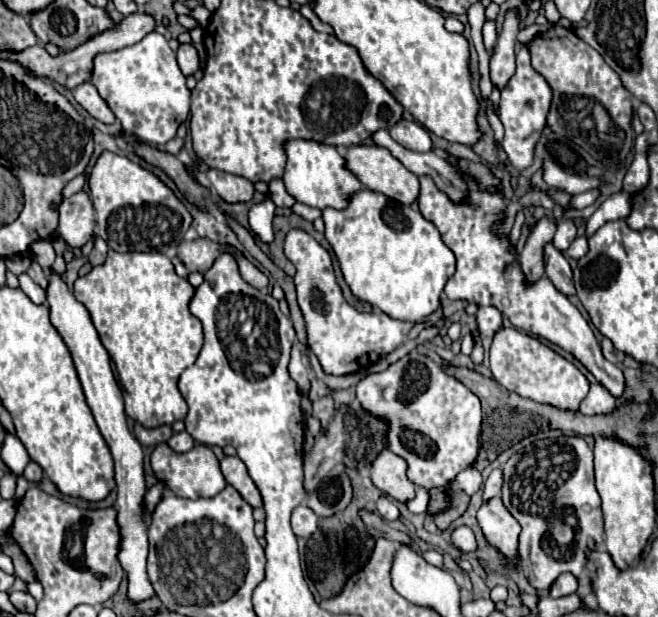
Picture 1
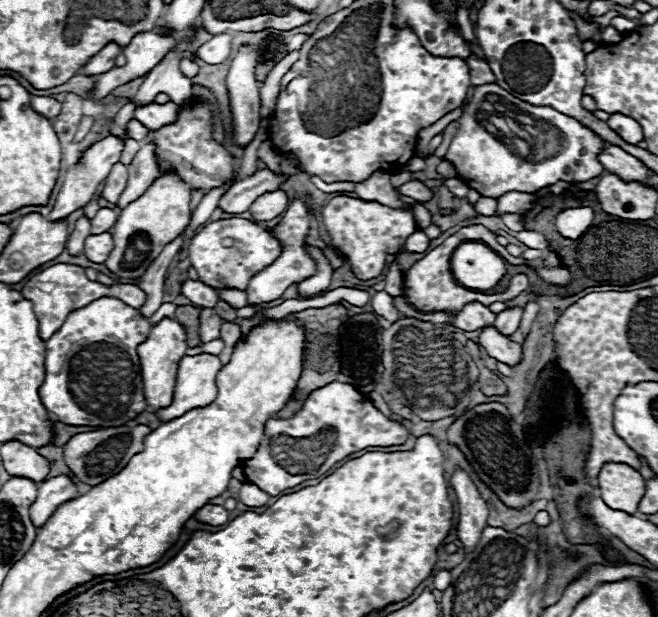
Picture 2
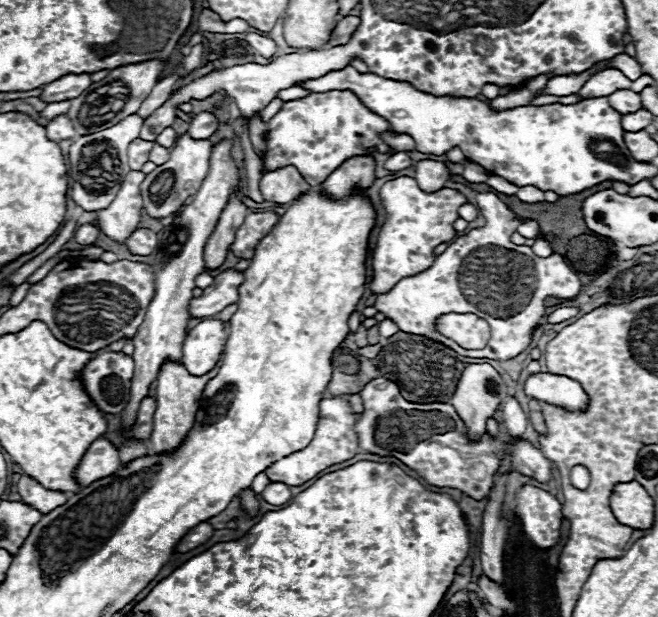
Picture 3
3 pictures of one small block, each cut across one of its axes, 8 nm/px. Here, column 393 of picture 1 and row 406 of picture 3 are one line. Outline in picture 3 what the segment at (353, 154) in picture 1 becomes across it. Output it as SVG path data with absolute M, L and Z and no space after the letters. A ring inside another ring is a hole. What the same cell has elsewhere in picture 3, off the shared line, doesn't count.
M166 360L156 378L156 388L154 388L154 398L156 398L156 410L154 410L154 428L150 436L150 446L152 452L164 452L164 450L174 450L178 444L184 440L184 436L190 432L194 424L194 416L200 408L200 398L206 382L216 374L216 368L204 376L192 376L182 364L176 364L172 360Z

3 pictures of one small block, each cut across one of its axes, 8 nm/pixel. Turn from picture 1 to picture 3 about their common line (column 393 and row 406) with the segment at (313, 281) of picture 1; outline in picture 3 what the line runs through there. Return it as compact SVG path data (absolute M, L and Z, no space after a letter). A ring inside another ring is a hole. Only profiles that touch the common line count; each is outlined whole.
M336 396L336 398L324 398L318 406L318 428L314 432L314 438L310 440L310 444L278 462L274 462L268 470L266 476L270 482L282 482L286 486L300 486L308 480L312 480L318 472L322 472L324 468L350 460L352 456L356 456L360 452L358 446L358 436L354 432L354 424L356 424L356 412L352 410L350 402Z

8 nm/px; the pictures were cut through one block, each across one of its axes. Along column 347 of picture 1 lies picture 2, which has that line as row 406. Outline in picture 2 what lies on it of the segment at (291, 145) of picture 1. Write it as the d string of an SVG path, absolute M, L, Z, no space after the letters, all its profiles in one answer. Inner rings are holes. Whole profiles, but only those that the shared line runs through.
M184 356L178 362L172 404L156 412L160 422L170 422L190 408L204 408L216 398L216 374L222 368L218 356Z

